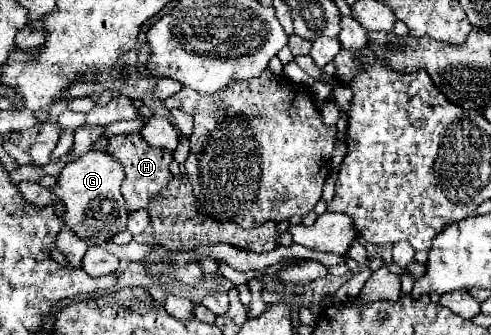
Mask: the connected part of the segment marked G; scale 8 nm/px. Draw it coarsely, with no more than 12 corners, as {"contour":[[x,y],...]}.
{"contour":[[90,149],[52,191],[16,186],[36,207],[66,205],[66,227],[102,245],[128,223],[122,165]]}

